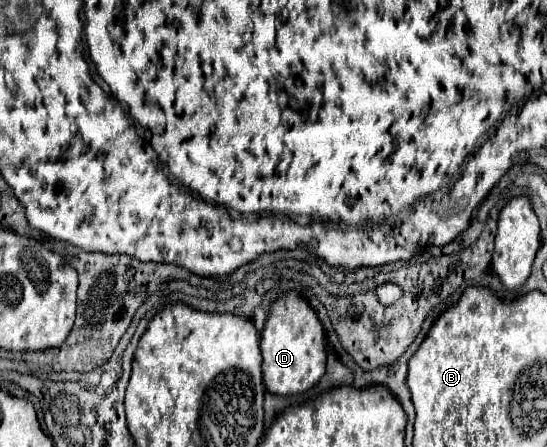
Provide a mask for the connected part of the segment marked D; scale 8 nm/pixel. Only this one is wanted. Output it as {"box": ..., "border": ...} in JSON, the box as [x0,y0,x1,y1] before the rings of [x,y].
{"box":[261,293,325,395],"border":[[[295,293],[281,295],[269,309],[261,335],[263,383],[273,395],[297,395],[309,391],[325,375],[325,329],[315,309]]]}

